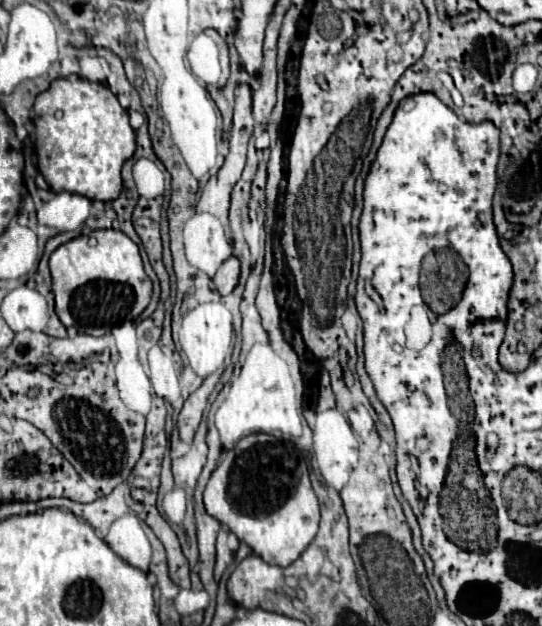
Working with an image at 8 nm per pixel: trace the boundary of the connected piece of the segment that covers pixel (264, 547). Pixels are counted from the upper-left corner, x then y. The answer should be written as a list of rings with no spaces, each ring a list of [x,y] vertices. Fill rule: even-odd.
[[[249,434],[241,438],[211,474],[203,492],[203,500],[207,512],[221,524],[229,526],[229,530],[241,542],[249,544],[251,550],[267,564],[289,566],[311,544],[319,528],[319,502],[311,488],[303,454],[289,440],[279,440],[269,434]]]

